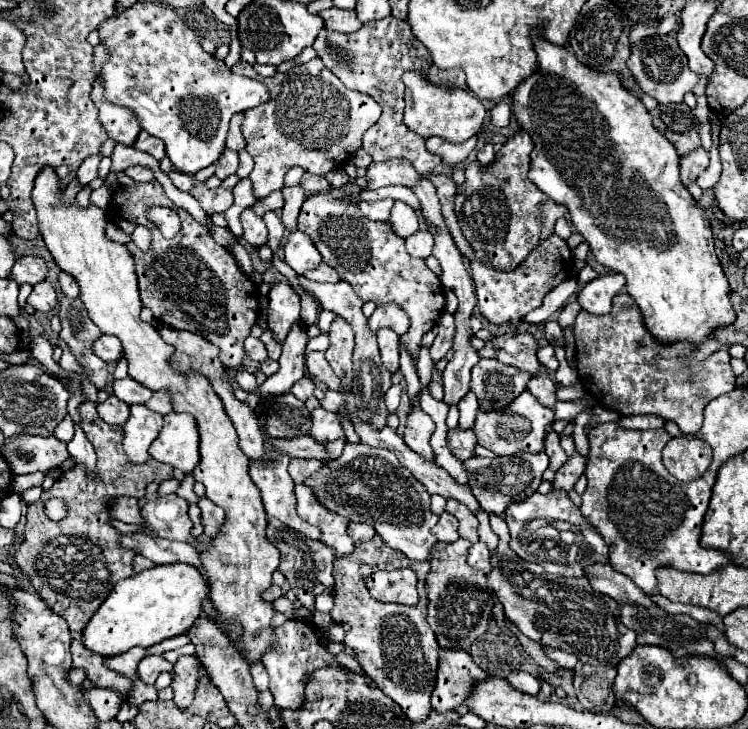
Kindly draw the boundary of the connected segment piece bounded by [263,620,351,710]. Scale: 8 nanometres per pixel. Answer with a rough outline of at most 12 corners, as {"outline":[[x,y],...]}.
{"outline":[[287,620],[265,654],[277,708],[299,710],[313,672],[351,672],[315,624]]}

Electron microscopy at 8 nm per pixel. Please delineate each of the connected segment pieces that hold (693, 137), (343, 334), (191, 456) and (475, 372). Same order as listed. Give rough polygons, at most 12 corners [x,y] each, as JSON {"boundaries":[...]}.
{"boundaries":[[[687,104],[651,110],[655,128],[679,156],[701,146],[699,120]],[[337,316],[325,358],[345,388],[353,383],[355,332]],[[171,412],[149,454],[189,474],[199,462],[197,420]],[[481,358],[471,390],[483,412],[505,410],[529,374]]]}

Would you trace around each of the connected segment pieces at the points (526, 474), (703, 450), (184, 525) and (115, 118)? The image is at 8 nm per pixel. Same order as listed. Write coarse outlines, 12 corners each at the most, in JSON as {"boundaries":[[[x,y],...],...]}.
{"boundaries":[[[545,452],[469,458],[469,488],[503,514],[537,492]],[[697,436],[673,438],[663,464],[677,480],[697,480],[713,450]],[[159,496],[141,508],[159,538],[193,544],[189,502]],[[103,78],[91,92],[107,136],[131,146],[141,122],[127,106],[105,98]]]}

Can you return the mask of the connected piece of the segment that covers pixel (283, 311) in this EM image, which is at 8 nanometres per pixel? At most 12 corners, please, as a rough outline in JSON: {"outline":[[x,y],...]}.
{"outline":[[287,282],[269,292],[269,328],[285,340],[301,298]]}

